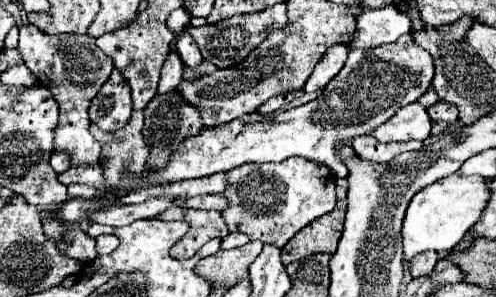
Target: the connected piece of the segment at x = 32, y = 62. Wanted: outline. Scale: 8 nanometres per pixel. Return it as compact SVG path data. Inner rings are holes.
M33 24L19 28L19 46L25 66L37 80L51 90L59 104L59 122L53 130L53 152L67 152L71 166L93 166L99 162L101 146L89 134L89 104L109 78L111 60L99 50L95 38L89 34L59 34L47 36Z

